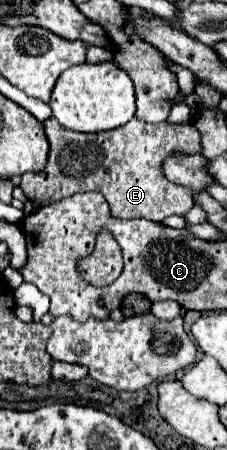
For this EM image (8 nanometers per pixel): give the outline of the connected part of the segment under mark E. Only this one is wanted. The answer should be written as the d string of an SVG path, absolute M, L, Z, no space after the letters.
M56 118L46 120L46 138L50 144L44 172L26 172L20 178L24 196L38 206L52 204L76 192L100 192L110 204L114 218L146 218L160 222L172 214L186 214L194 202L190 188L172 184L164 178L160 166L172 152L200 152L200 134L192 122L186 124L146 124L132 118L124 128L82 134L66 130Z

